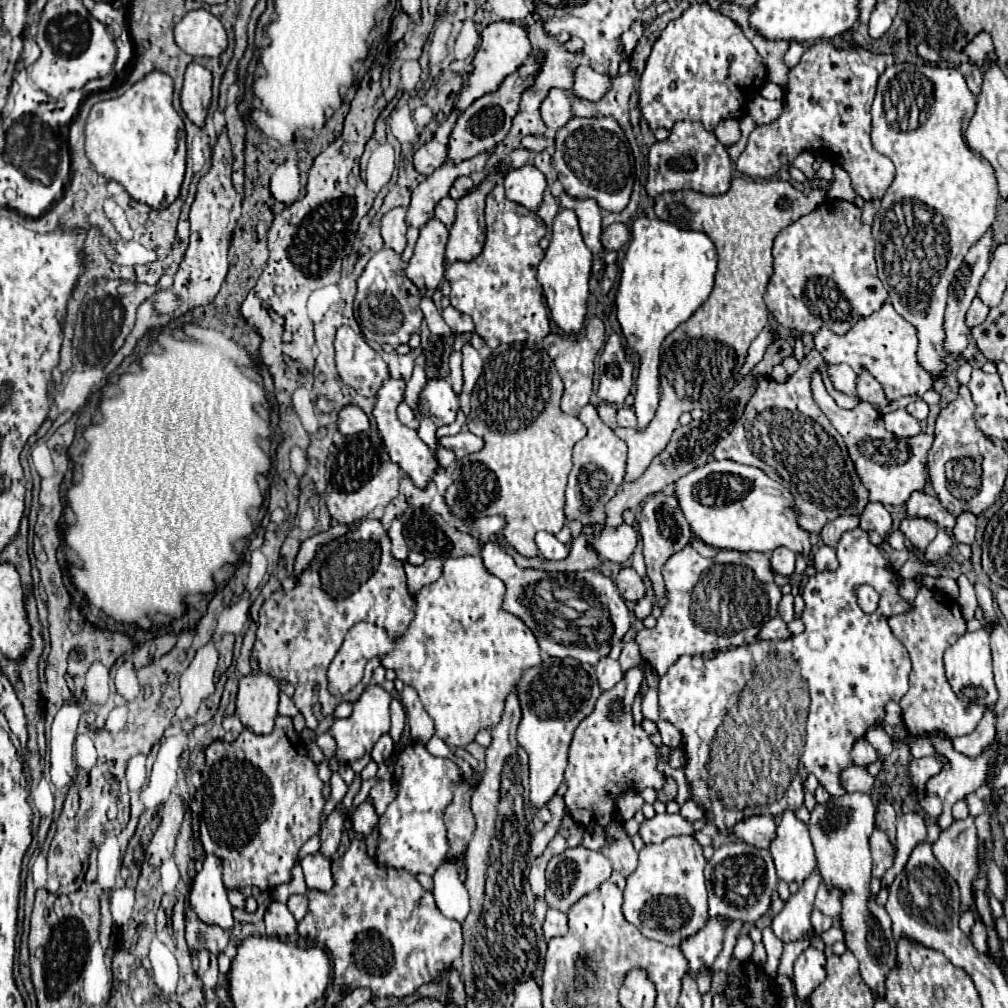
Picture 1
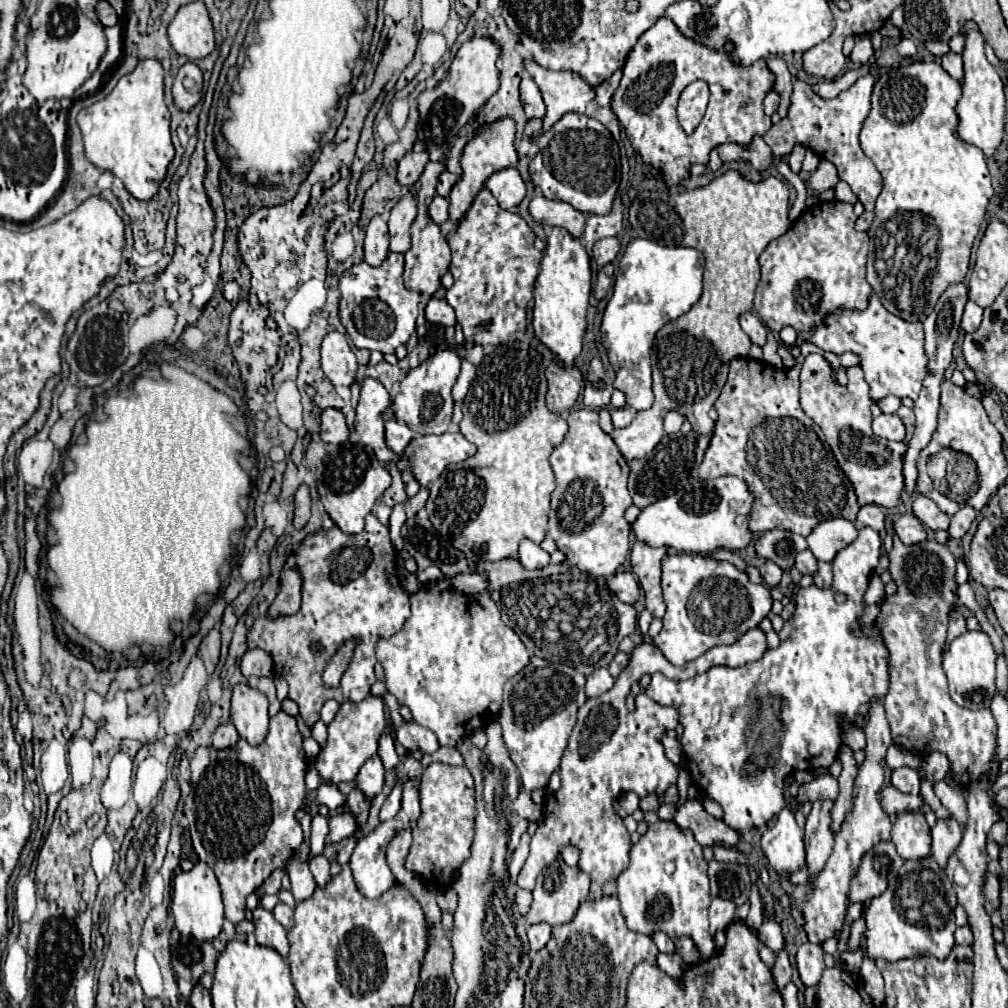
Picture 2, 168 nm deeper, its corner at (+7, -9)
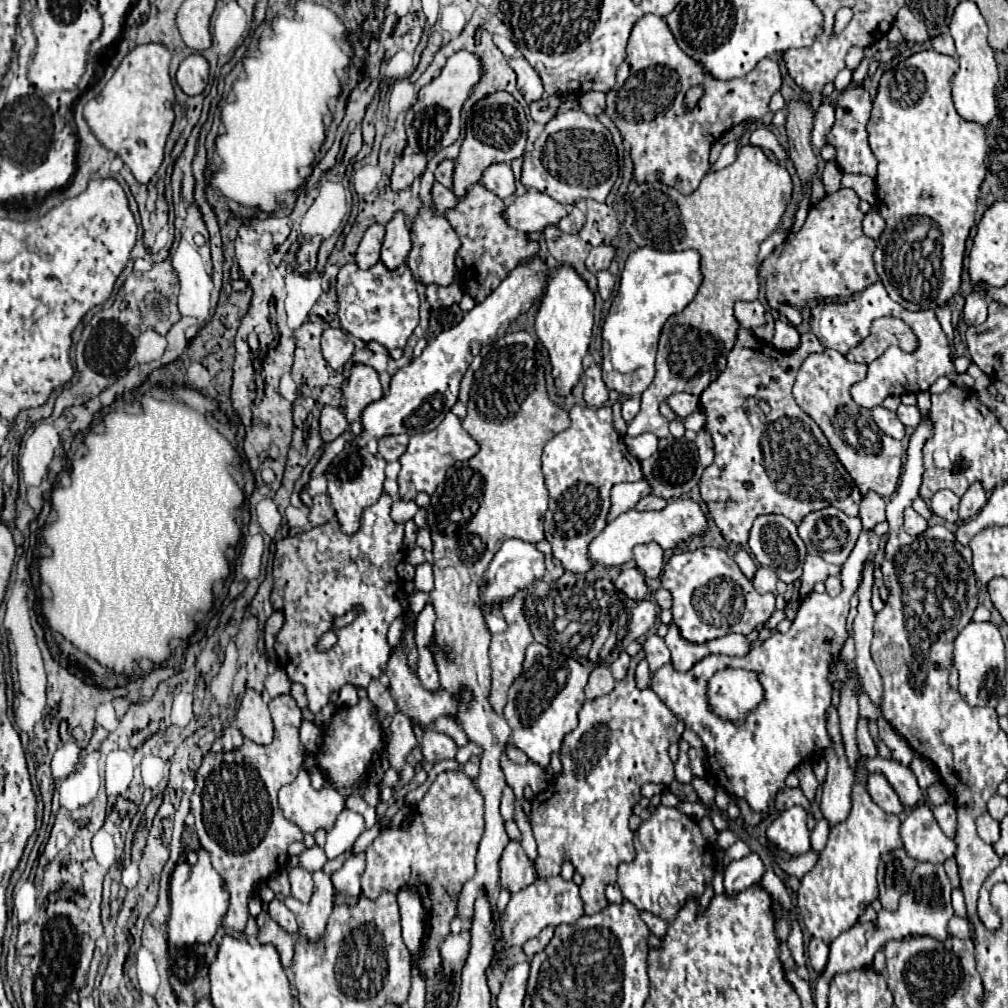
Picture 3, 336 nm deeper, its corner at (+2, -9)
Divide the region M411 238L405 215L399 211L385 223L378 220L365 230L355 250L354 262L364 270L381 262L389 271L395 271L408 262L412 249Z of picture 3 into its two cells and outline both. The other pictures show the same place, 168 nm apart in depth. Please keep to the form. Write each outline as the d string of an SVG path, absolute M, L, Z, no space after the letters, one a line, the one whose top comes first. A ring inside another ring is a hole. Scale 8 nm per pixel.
M402 211L387 219L384 226L385 238L381 247L380 262L389 271L395 271L408 262L412 249L411 231L410 227L406 225L405 215Z
M381 221L375 222L365 230L363 238L355 250L356 265L361 269L370 269L373 265L380 262L380 253L385 238L385 226Z

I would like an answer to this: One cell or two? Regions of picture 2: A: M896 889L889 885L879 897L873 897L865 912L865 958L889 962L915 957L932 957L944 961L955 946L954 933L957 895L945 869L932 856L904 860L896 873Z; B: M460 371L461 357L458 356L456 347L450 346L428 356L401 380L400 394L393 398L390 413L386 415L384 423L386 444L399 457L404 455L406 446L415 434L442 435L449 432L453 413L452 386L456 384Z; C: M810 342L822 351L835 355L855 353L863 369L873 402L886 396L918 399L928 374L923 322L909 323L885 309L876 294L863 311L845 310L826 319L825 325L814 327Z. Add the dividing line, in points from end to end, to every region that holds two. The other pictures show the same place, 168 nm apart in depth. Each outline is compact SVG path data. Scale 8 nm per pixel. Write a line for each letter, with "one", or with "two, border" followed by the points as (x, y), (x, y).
A: one
B: two, border (390, 413), (402, 421), (414, 434)
C: one

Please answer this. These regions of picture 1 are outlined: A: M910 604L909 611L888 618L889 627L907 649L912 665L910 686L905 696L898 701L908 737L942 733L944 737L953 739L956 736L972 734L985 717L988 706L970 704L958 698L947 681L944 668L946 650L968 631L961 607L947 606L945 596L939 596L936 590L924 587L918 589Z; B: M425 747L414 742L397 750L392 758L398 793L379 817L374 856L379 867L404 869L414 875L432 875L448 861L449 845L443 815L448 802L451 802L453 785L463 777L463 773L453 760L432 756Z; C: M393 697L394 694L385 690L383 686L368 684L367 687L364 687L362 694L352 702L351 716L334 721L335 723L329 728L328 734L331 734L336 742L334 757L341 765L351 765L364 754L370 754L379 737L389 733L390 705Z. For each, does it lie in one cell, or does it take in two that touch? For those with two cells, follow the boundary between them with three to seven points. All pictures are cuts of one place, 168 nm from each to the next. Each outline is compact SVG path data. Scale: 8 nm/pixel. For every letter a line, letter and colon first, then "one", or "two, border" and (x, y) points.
A: one
B: one
C: one

